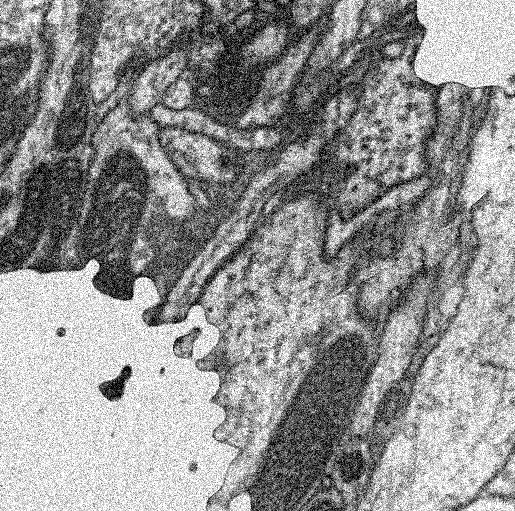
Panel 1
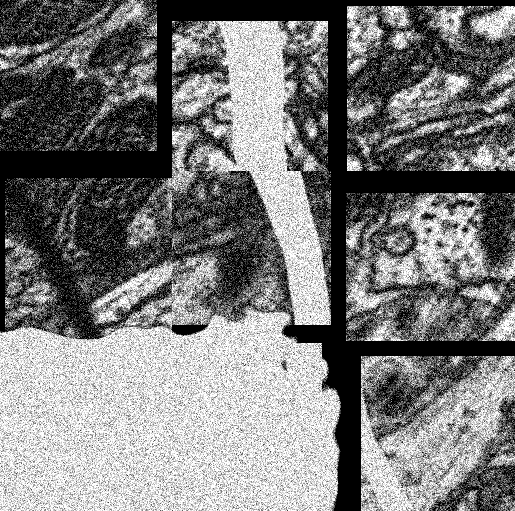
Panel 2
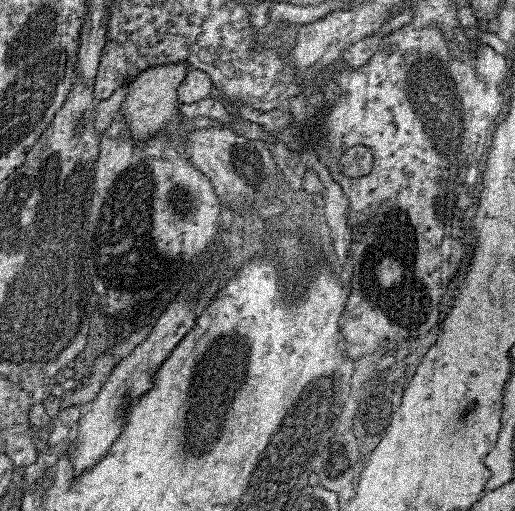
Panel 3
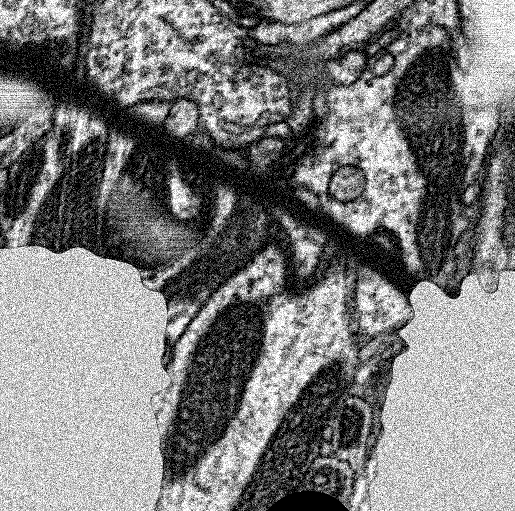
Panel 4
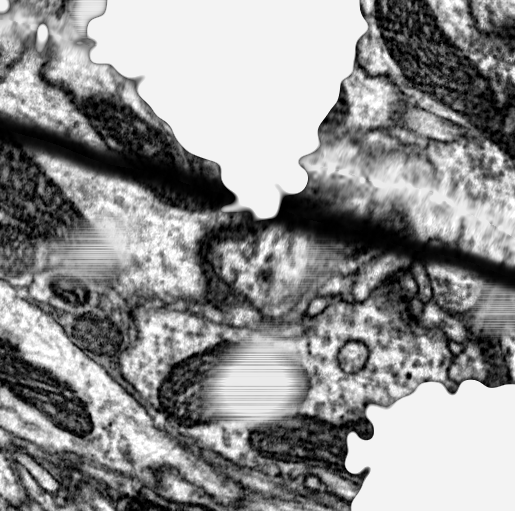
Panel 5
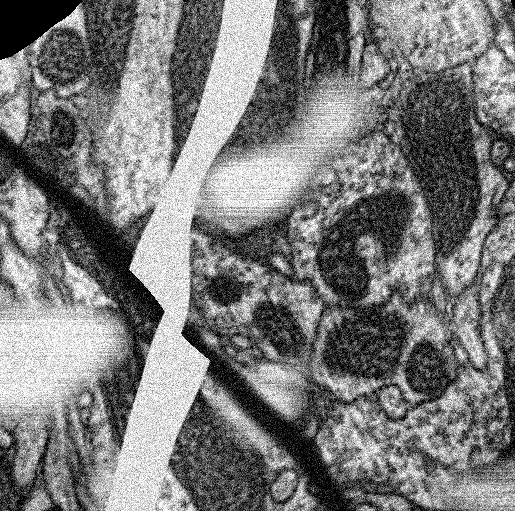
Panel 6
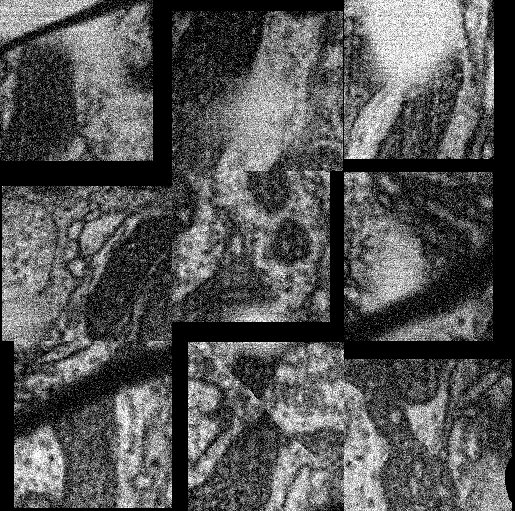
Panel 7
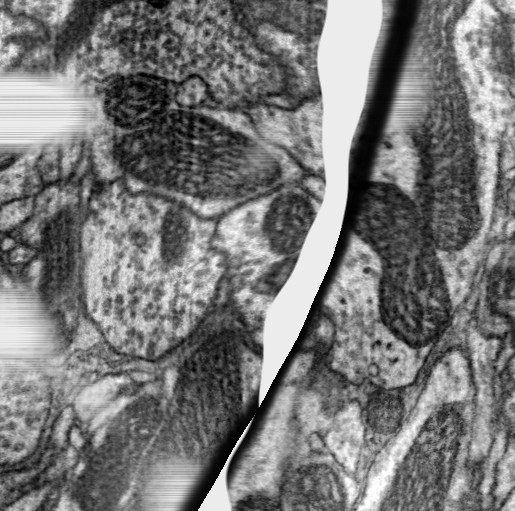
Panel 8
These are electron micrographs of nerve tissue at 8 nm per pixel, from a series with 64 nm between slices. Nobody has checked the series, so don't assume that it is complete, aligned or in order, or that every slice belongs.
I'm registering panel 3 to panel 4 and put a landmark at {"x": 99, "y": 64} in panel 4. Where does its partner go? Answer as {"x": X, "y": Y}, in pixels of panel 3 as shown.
{"x": 115, "y": 28}

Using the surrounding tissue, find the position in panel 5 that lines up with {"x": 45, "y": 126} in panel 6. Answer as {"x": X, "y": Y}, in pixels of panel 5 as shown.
{"x": 64, "y": 306}

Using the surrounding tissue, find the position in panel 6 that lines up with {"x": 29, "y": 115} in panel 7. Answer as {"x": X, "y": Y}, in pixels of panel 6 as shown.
{"x": 449, "y": 138}

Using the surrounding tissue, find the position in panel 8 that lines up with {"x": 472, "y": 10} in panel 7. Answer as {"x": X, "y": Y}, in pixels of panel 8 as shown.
{"x": 481, "y": 356}

